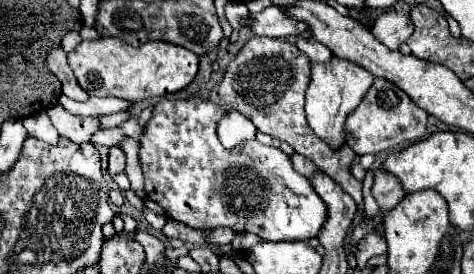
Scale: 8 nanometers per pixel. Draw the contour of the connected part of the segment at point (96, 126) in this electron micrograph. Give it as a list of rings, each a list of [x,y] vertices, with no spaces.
[[[56,103],[52,109],[48,109],[48,115],[52,119],[52,125],[58,129],[58,133],[74,143],[88,143],[92,141],[92,135],[100,131],[100,117],[80,117],[68,113],[60,103]]]

